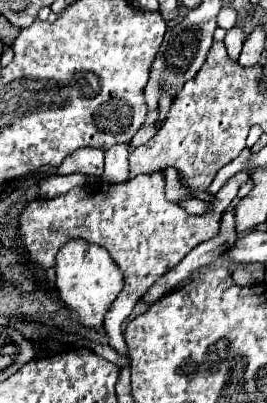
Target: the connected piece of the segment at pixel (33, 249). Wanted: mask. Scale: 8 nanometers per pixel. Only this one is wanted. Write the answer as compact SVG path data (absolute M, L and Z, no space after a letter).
M161 172L141 174L123 184L95 180L53 200L33 200L19 218L19 234L25 238L23 246L27 250L27 258L43 268L55 264L55 254L67 238L83 238L109 250L111 258L125 276L125 285L105 315L105 330L109 334L109 346L121 354L127 354L121 324L133 310L135 302L167 270L177 266L187 252L191 252L197 244L211 240L219 232L221 212L237 196L237 190L249 180L251 176L245 172L235 174L215 196L223 198L223 204L211 202L211 210L203 216L191 216L181 206L165 200L165 178Z

